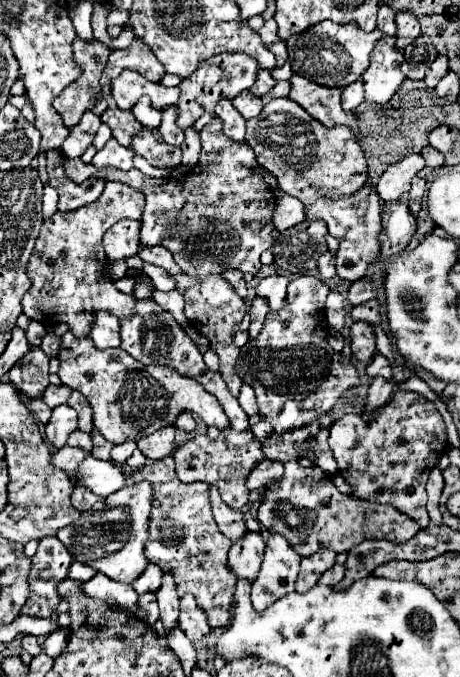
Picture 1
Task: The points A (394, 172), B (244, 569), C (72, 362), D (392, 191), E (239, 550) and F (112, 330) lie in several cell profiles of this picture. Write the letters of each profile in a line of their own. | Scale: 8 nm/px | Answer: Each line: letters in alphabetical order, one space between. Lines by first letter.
A D
B E
C
F

